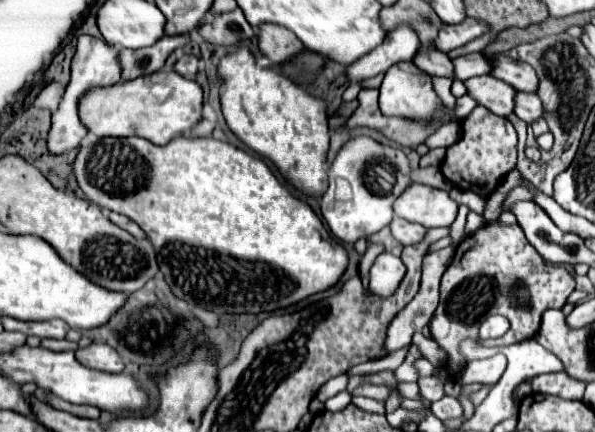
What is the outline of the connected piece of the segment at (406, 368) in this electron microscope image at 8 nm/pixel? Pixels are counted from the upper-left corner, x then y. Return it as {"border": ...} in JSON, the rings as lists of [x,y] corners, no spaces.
{"border":[[[415,348],[415,356],[407,356],[405,358],[405,362],[395,370],[395,380],[397,382],[417,382],[417,374],[415,374],[415,368],[413,368],[413,362],[417,360],[417,358],[423,358],[421,354],[419,354],[419,350]]]}

